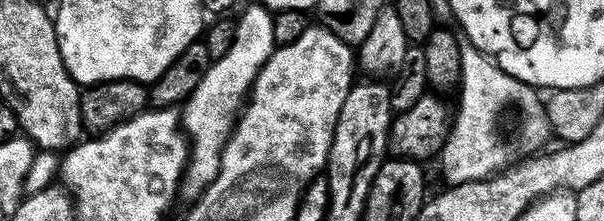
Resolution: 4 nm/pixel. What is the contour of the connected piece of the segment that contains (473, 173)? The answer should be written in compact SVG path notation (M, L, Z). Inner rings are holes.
M458 41L460 48L461 77L459 89L459 114L454 115L447 140L439 155L446 185L464 184L469 181L485 180L510 165L511 160L526 158L540 153L553 138L552 126L540 91L534 85L521 83L505 74L490 57L477 51L471 41ZM517 102L518 108L529 122L520 128L517 140L511 144L499 144L497 118L503 106Z

